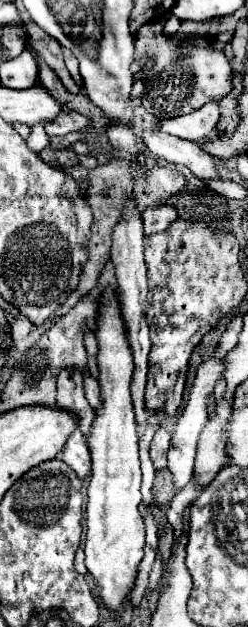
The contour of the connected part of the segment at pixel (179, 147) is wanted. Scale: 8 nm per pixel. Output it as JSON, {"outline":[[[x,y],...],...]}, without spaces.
{"outline":[[[143,131],[141,139],[155,157],[165,159],[169,163],[185,165],[199,179],[217,179],[213,157],[201,151],[197,143],[161,131]]]}

